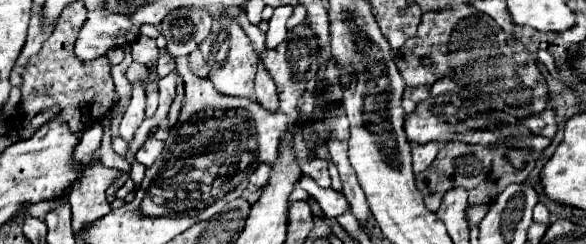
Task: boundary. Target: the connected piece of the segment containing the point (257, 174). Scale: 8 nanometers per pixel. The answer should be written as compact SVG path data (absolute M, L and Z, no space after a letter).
M270 164L258 166L258 170L254 170L254 174L250 176L248 190L250 190L250 192L258 192L260 188L264 188L266 182L268 182L268 174L270 174Z

